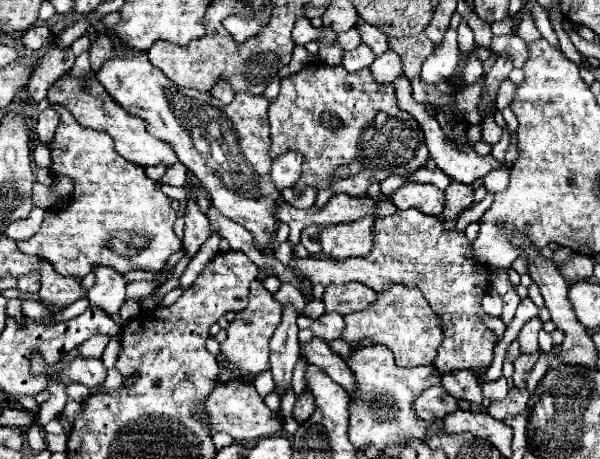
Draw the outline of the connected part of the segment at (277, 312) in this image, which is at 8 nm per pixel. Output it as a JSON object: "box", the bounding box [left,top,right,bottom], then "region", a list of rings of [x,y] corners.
{"box":[218,279,282,383],"region":[[[260,279],[252,281],[248,307],[242,309],[240,313],[236,313],[236,319],[230,323],[230,329],[228,329],[228,339],[224,343],[220,343],[220,355],[224,361],[230,363],[232,371],[220,371],[218,383],[228,383],[228,381],[252,383],[256,375],[270,369],[268,341],[270,341],[272,333],[276,331],[280,317],[282,317],[282,305],[276,301],[276,297],[268,289],[264,289]]]}

